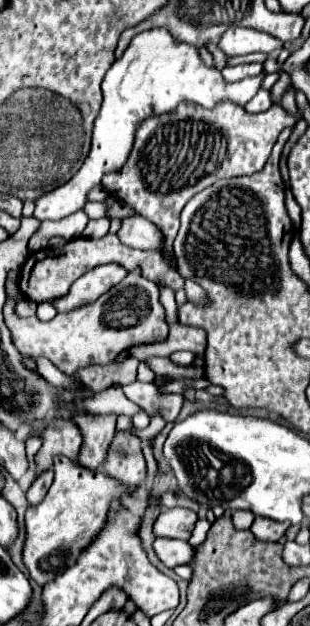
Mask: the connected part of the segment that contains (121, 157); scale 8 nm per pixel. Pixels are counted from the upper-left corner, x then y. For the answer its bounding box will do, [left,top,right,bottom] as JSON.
[35,27,265,221]

